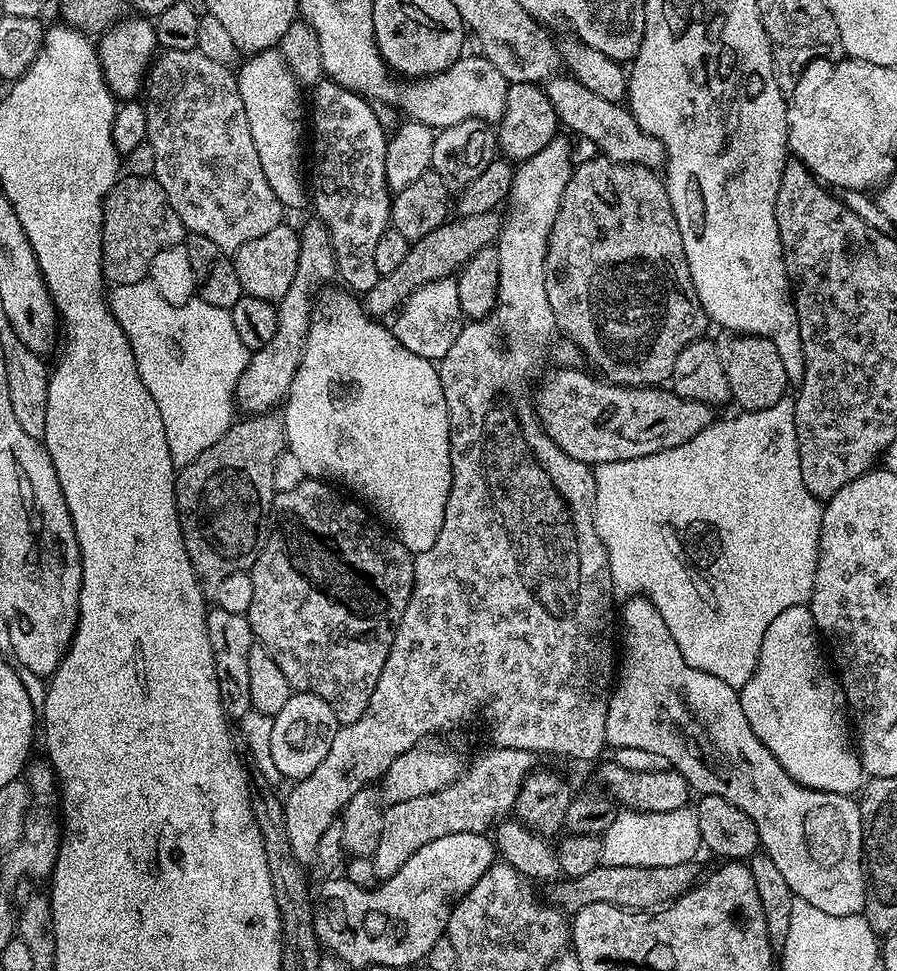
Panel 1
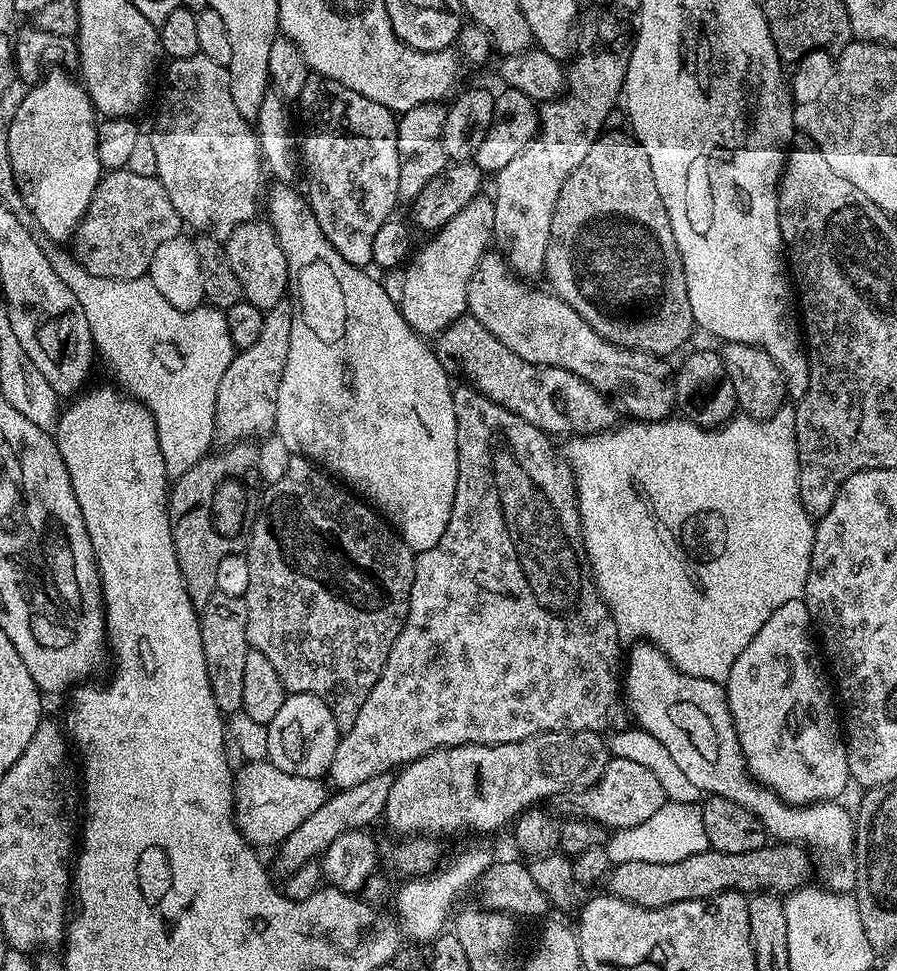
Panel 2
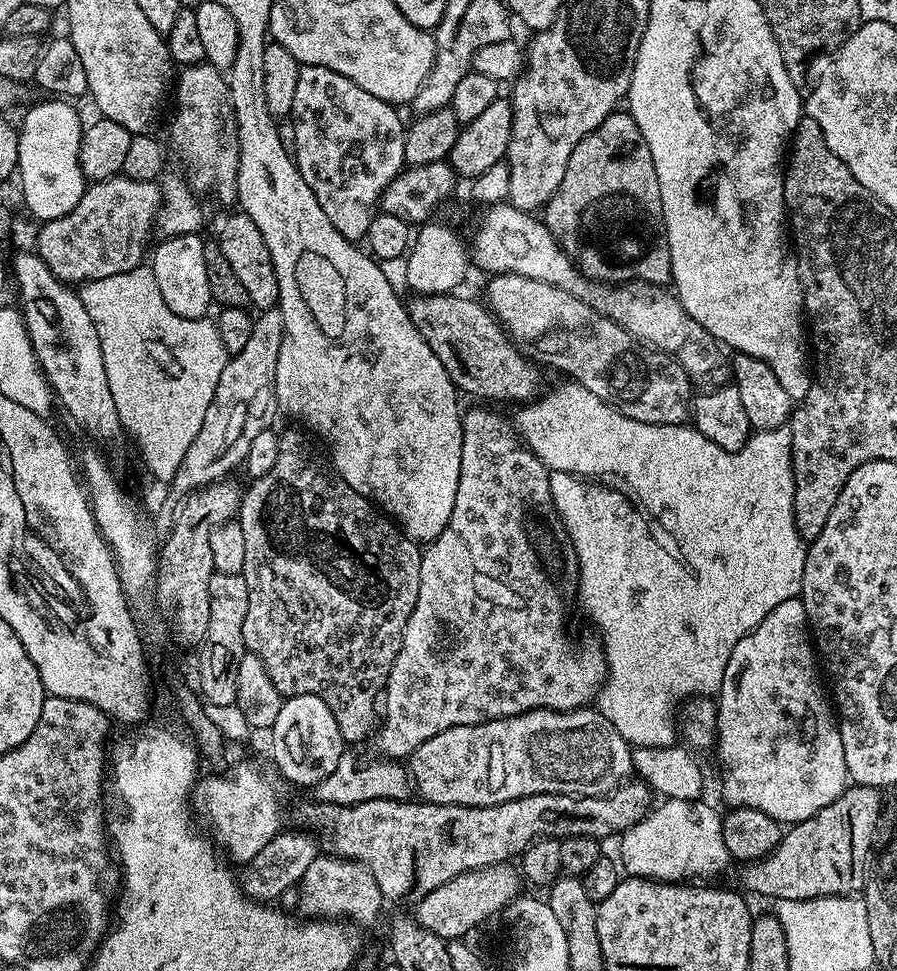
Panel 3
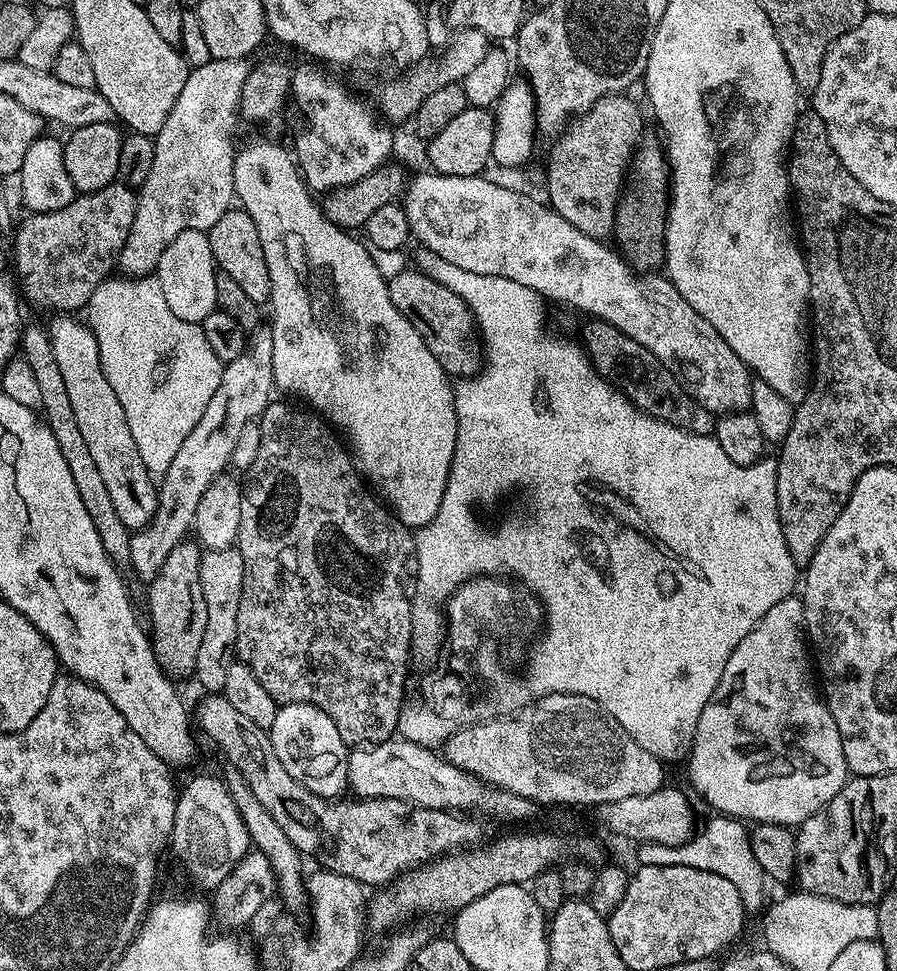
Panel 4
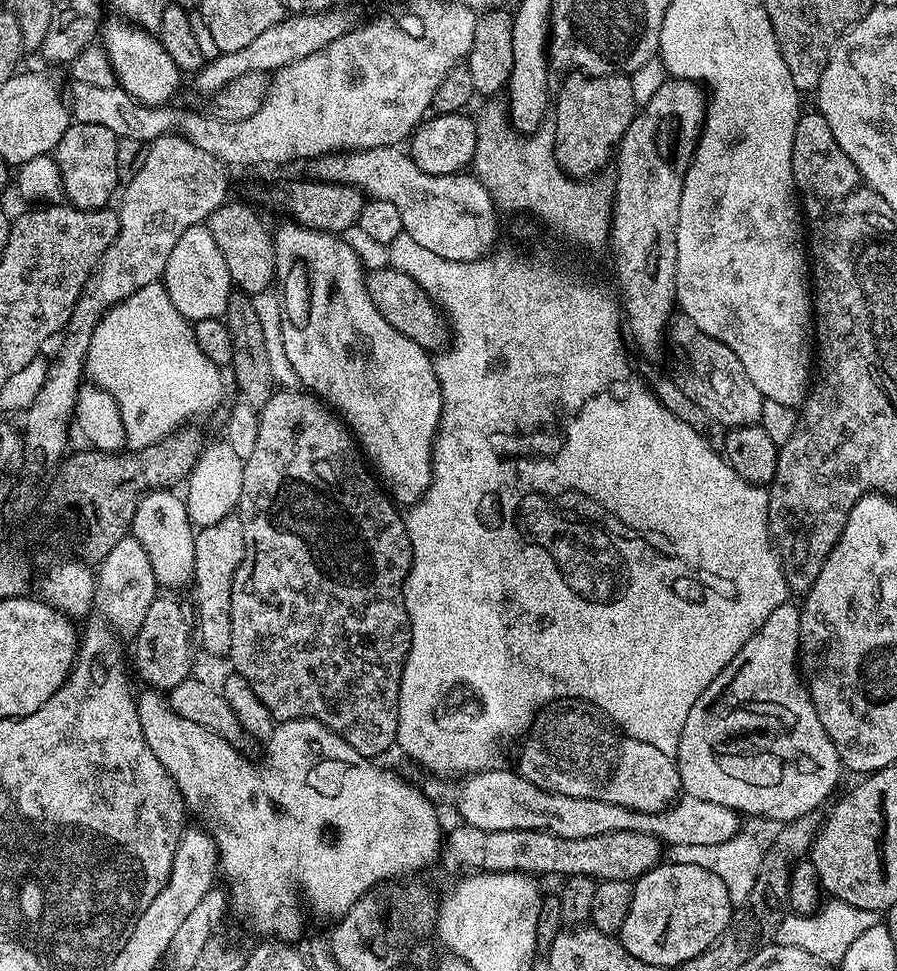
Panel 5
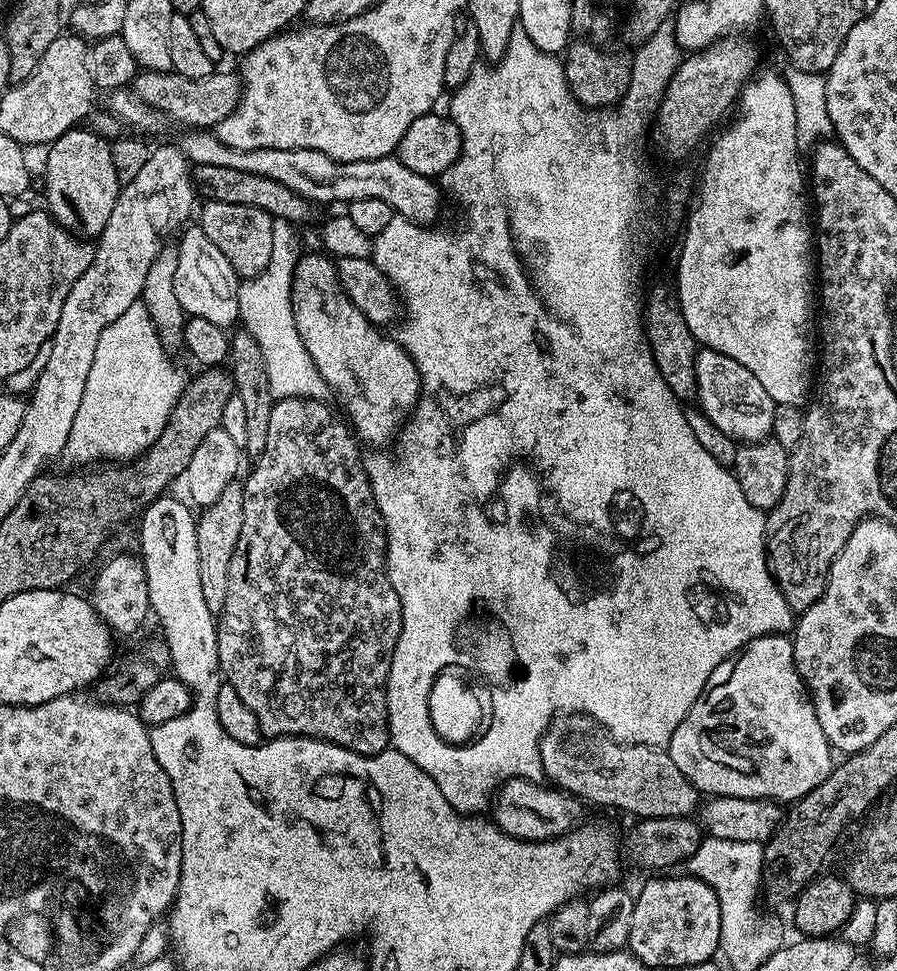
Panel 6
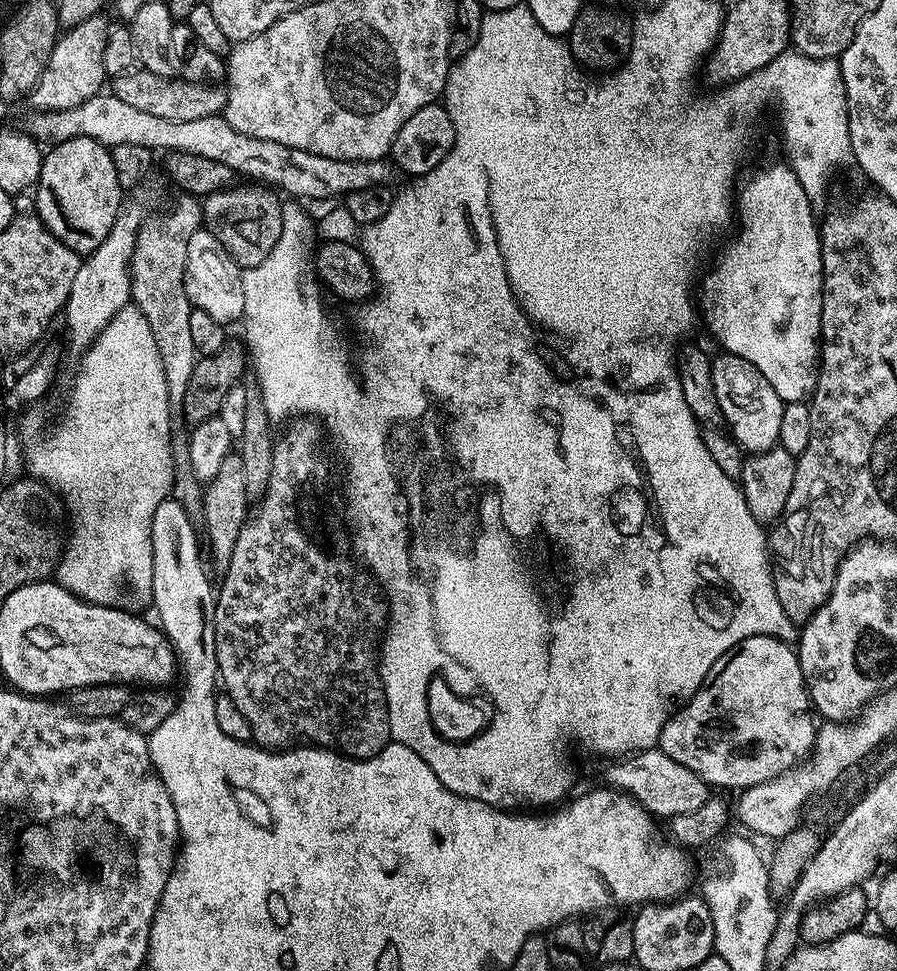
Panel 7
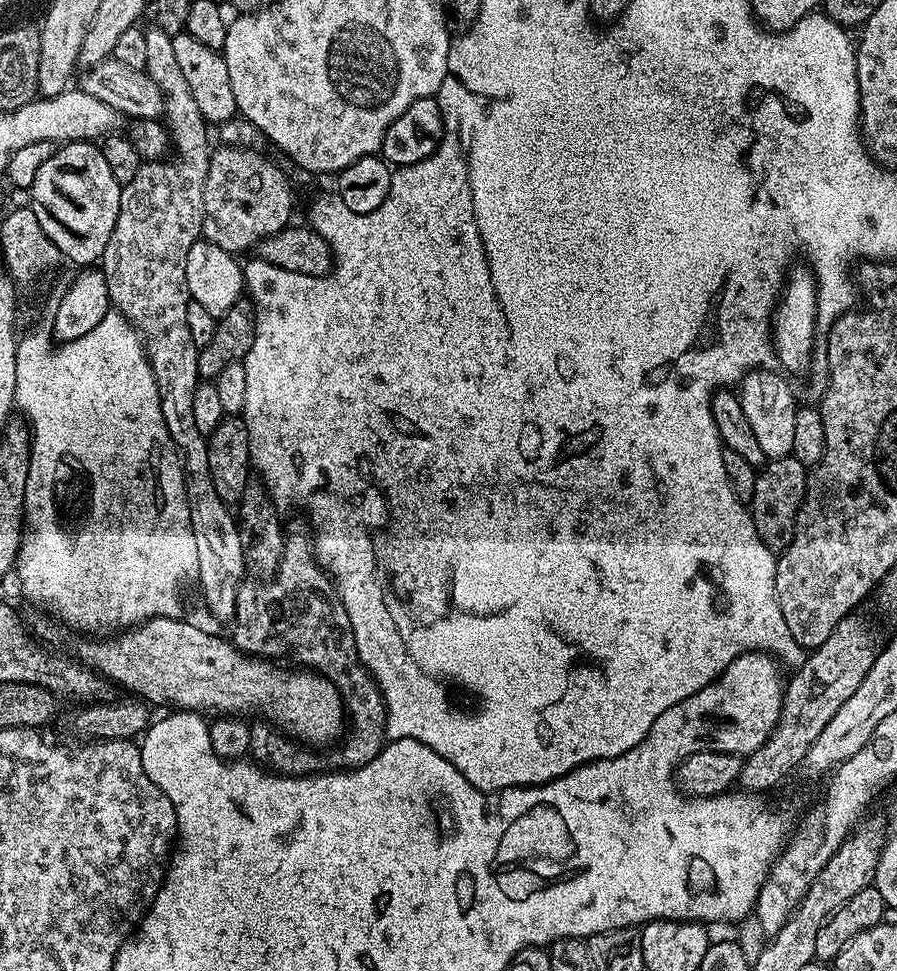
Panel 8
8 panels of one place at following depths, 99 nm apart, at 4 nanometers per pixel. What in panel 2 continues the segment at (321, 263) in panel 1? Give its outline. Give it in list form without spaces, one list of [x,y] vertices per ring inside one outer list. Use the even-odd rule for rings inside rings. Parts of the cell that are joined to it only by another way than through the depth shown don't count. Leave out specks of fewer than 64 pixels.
[[[285,298],[278,302],[278,306],[264,312],[262,331],[254,341],[254,346],[246,346],[246,350],[236,352],[230,366],[226,366],[226,374],[222,374],[222,382],[218,382],[218,398],[214,410],[215,439],[221,445],[263,438],[275,429],[278,382],[282,382],[282,370],[286,370],[291,325],[292,301]]]

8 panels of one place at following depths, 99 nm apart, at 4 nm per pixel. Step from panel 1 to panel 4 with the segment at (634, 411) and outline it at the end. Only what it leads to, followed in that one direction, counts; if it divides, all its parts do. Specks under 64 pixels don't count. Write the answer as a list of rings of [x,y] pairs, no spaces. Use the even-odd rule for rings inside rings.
[[[405,270],[388,280],[390,302],[422,334],[422,342],[430,346],[430,354],[438,358],[444,371],[452,378],[467,378],[476,375],[482,367],[482,341],[471,310],[454,294],[446,290],[442,282],[430,278],[419,270]]]

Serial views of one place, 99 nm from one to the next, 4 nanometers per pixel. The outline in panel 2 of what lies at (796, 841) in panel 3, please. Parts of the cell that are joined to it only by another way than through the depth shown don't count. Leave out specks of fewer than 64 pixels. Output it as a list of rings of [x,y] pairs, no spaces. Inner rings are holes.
[[[776,842],[771,846],[750,850],[746,854],[709,850],[690,854],[690,858],[682,858],[682,862],[622,862],[609,871],[606,885],[608,884],[607,891],[611,895],[626,902],[643,908],[661,908],[674,902],[705,900],[720,892],[787,894],[805,887],[809,883],[808,875],[811,872],[813,875],[813,857],[801,845]]]

